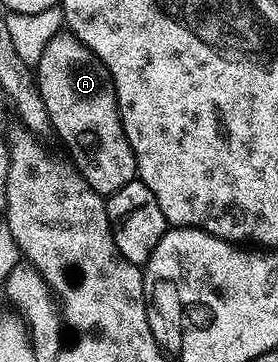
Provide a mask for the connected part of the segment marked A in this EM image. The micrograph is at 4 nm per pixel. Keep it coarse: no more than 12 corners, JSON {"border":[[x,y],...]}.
{"border":[[70,32],[37,81],[54,135],[106,198],[136,179],[110,70]]}

